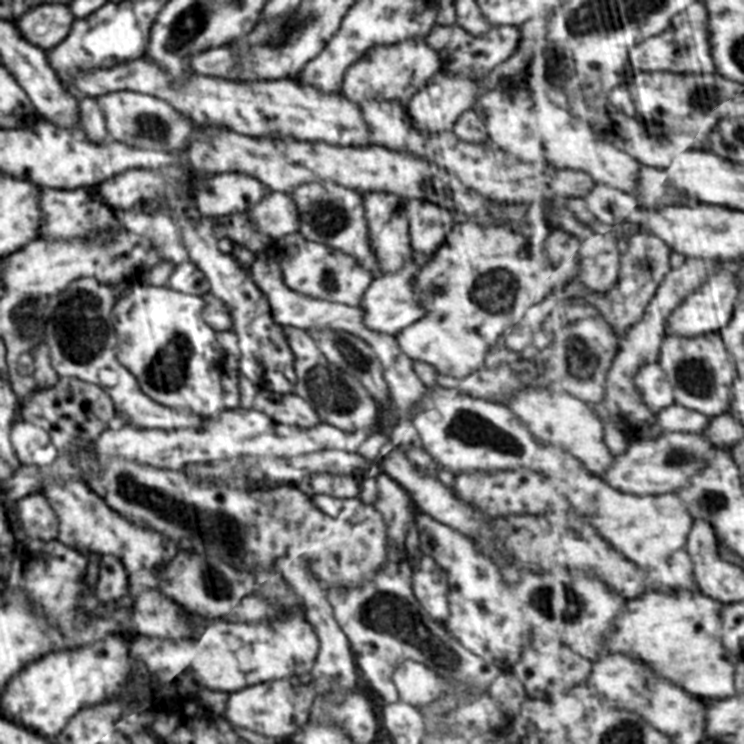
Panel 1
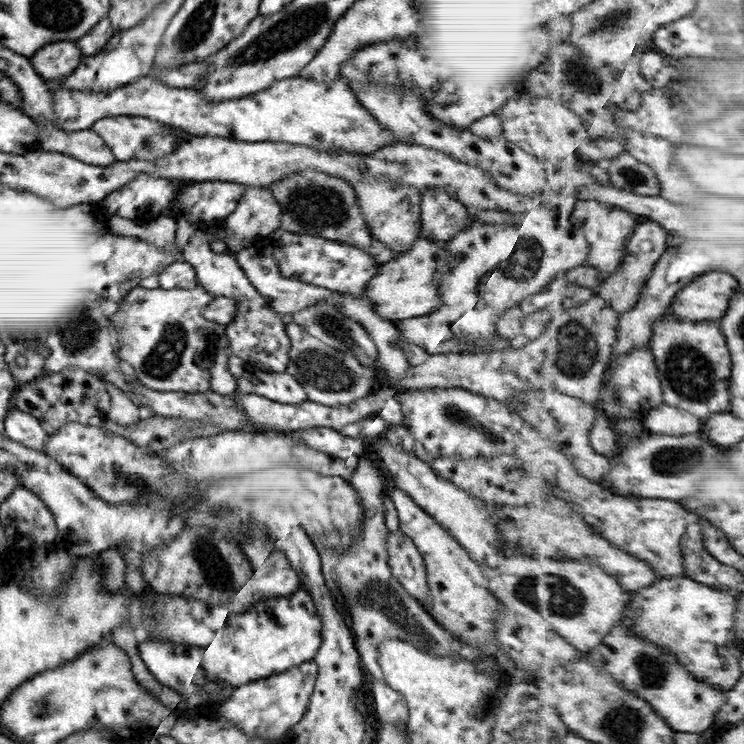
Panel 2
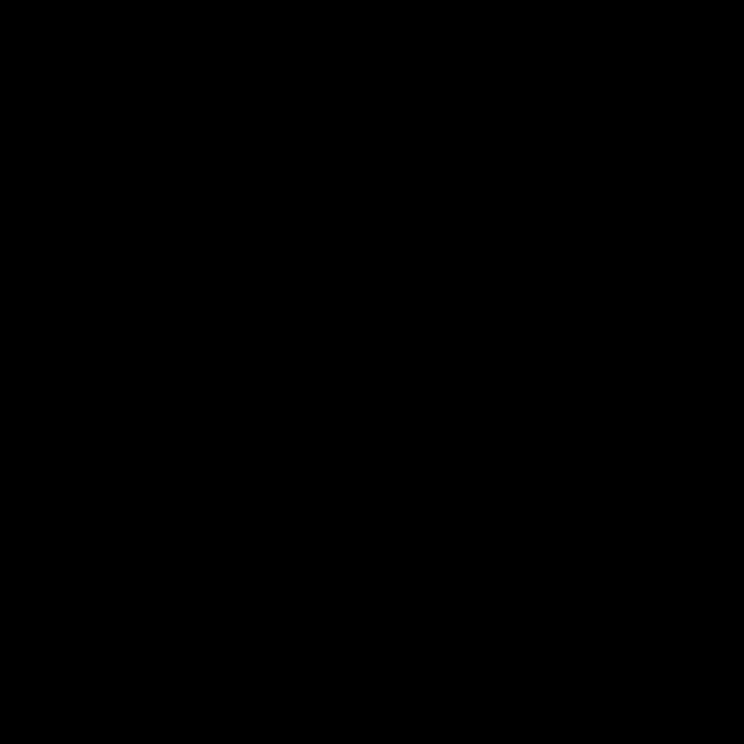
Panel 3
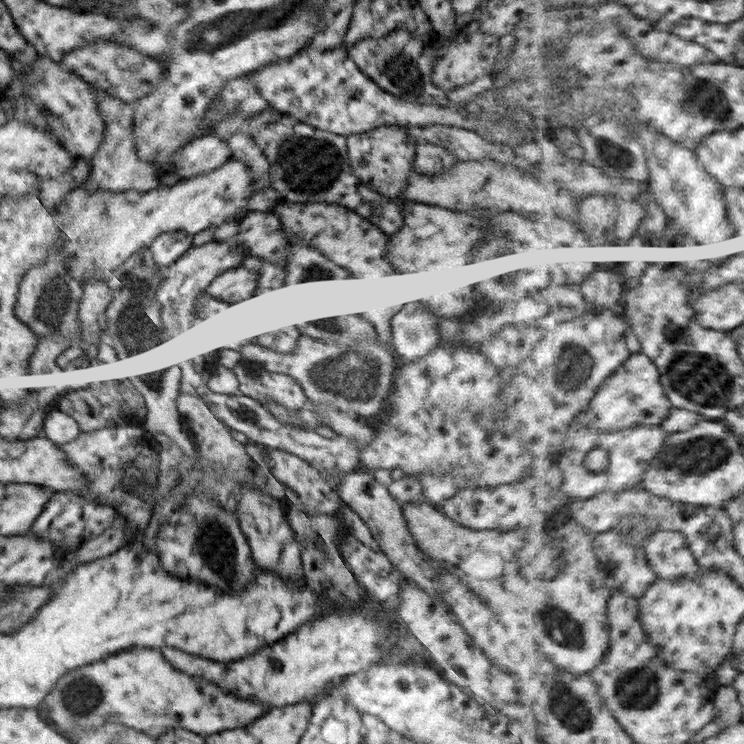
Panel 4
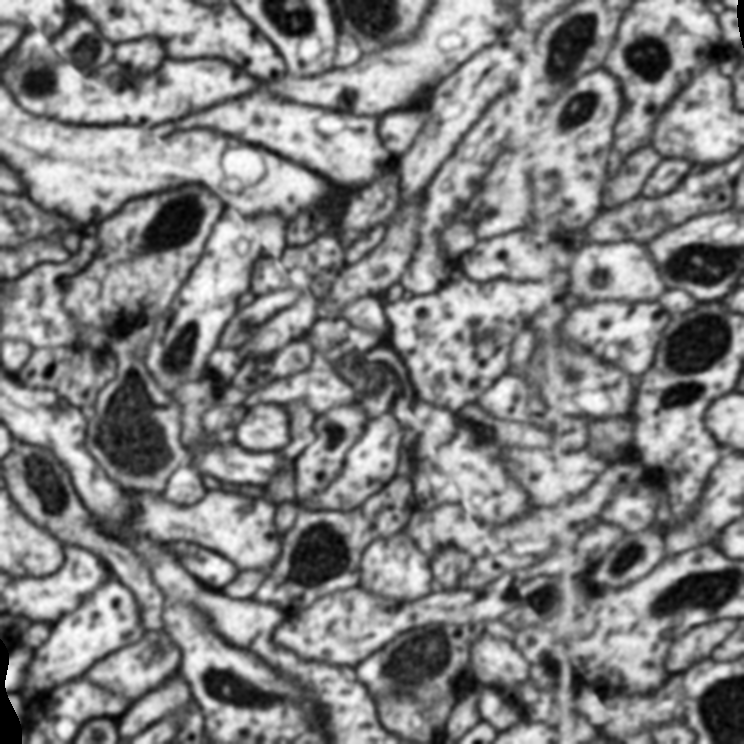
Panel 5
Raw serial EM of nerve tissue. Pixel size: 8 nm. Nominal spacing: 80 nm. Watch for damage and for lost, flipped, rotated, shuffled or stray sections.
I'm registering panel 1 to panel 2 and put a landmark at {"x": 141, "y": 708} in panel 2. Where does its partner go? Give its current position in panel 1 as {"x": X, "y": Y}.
{"x": 143, "y": 696}

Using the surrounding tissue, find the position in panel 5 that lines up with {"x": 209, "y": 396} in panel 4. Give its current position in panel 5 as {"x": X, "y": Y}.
{"x": 208, "y": 348}

